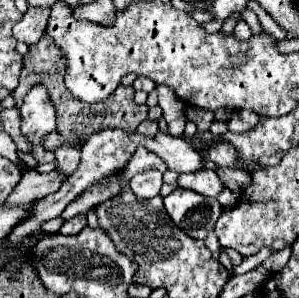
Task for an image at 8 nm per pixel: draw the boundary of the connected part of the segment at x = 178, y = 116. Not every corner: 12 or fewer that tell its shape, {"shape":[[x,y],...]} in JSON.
{"shape":[[158,85],[158,105],[168,129],[184,133],[184,103]]}

